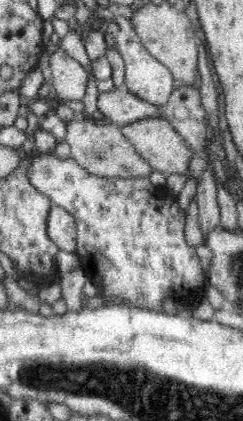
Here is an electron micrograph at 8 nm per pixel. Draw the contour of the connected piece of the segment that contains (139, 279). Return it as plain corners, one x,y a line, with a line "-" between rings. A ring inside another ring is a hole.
36,153
31,158
33,159
33,163
30,164
29,182
31,182
39,192
47,195
52,204
59,205
74,217
77,230
75,253
79,253
80,265
83,265
88,280
93,282
93,285
95,285
97,291
99,291
99,295
101,295
105,301
109,301
109,303
123,301
125,306
133,307
133,305
135,305
135,307
139,307
139,309
161,311
161,303
163,303
165,299
175,299
177,303
195,303
199,297
203,297
208,279
207,272
201,267
201,261
197,256
196,247
187,245
187,240
185,240
185,212
179,208
177,194
171,192
162,181
158,179
153,180
148,177
108,178
105,176
93,175
82,167
81,164
78,164
75,159
71,157
67,159
57,159
53,153

